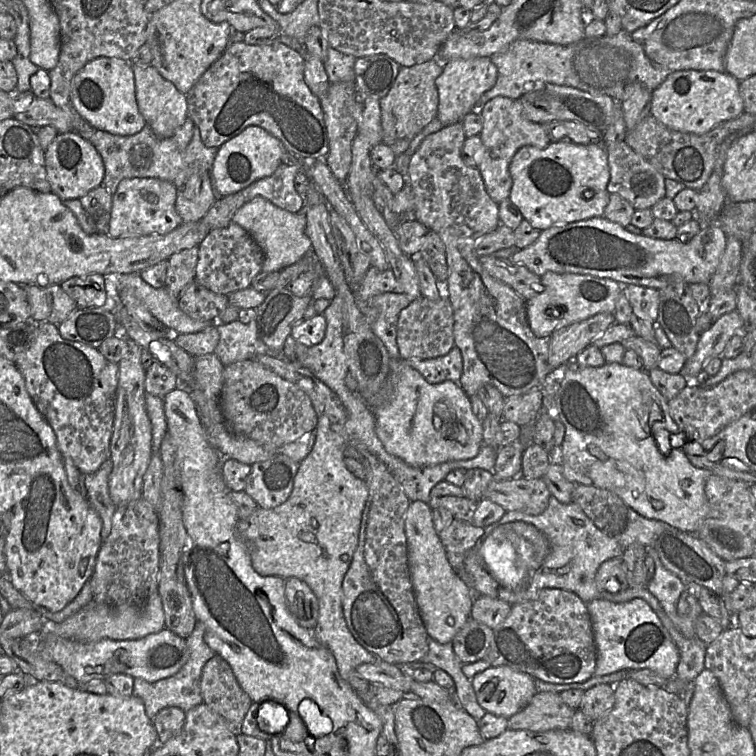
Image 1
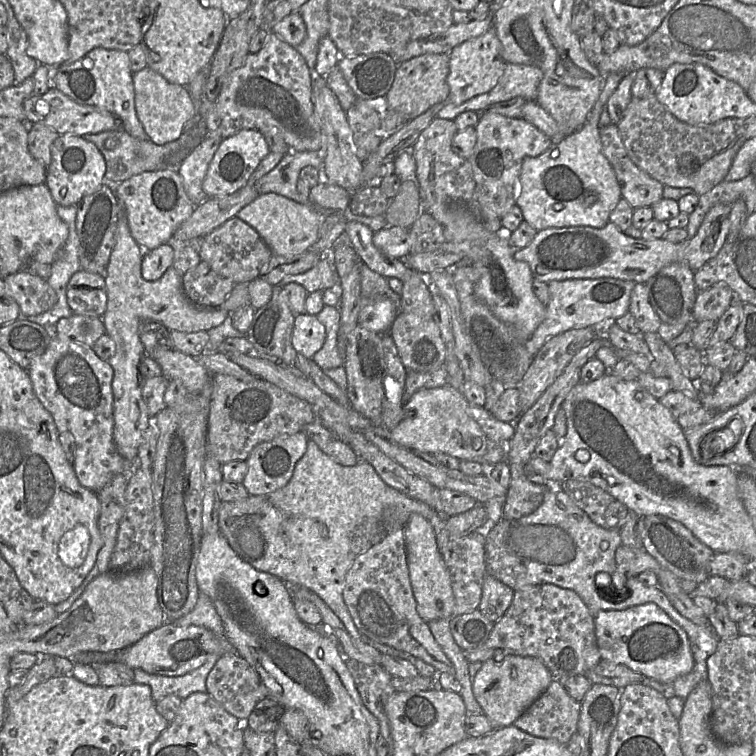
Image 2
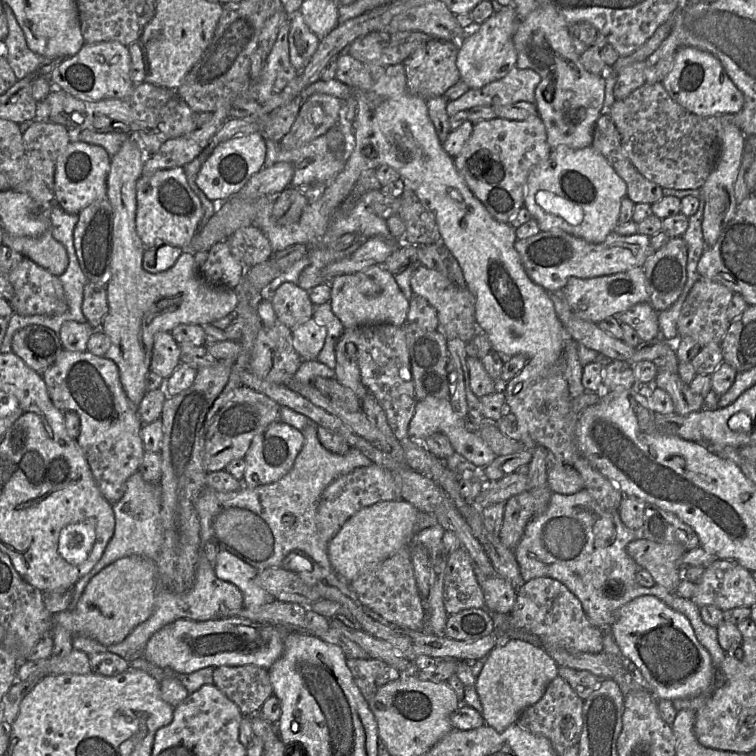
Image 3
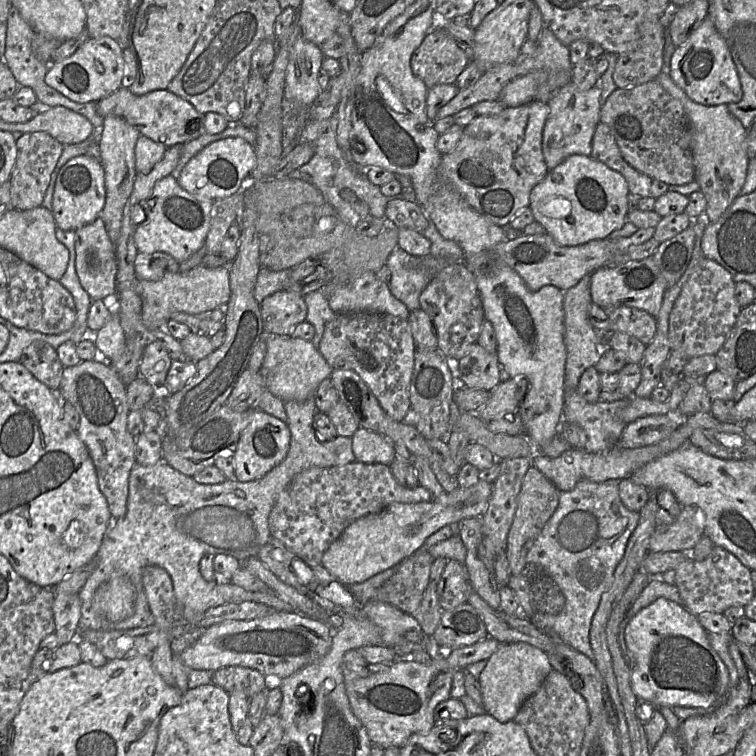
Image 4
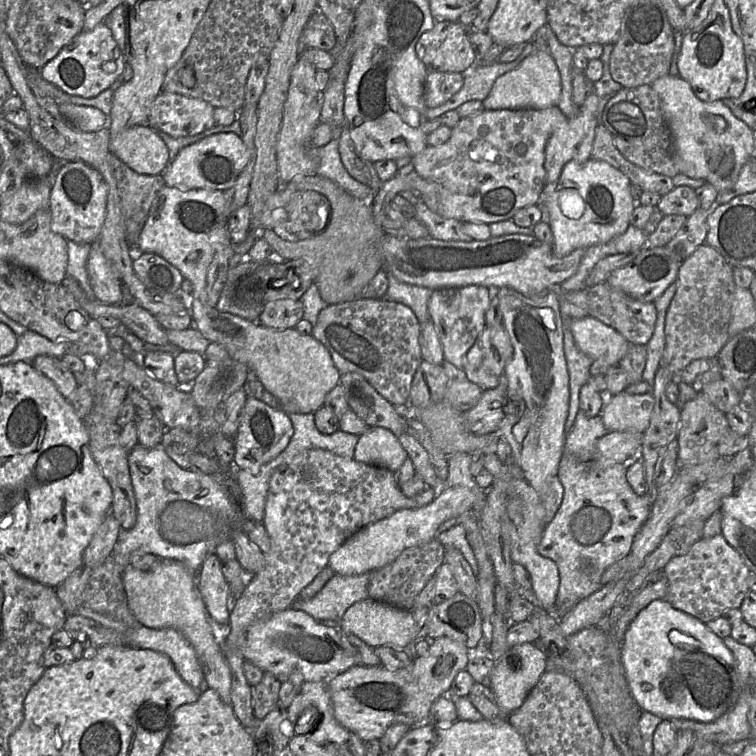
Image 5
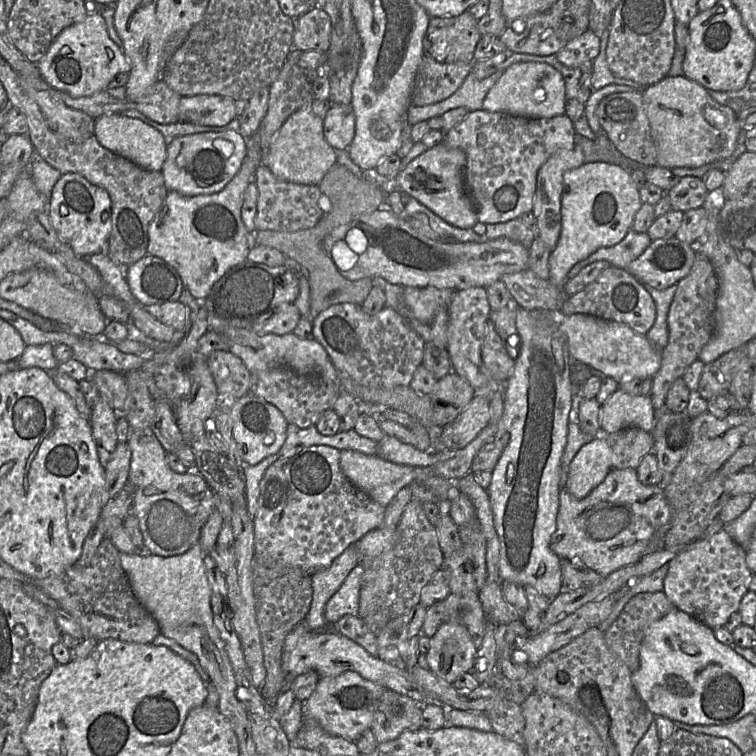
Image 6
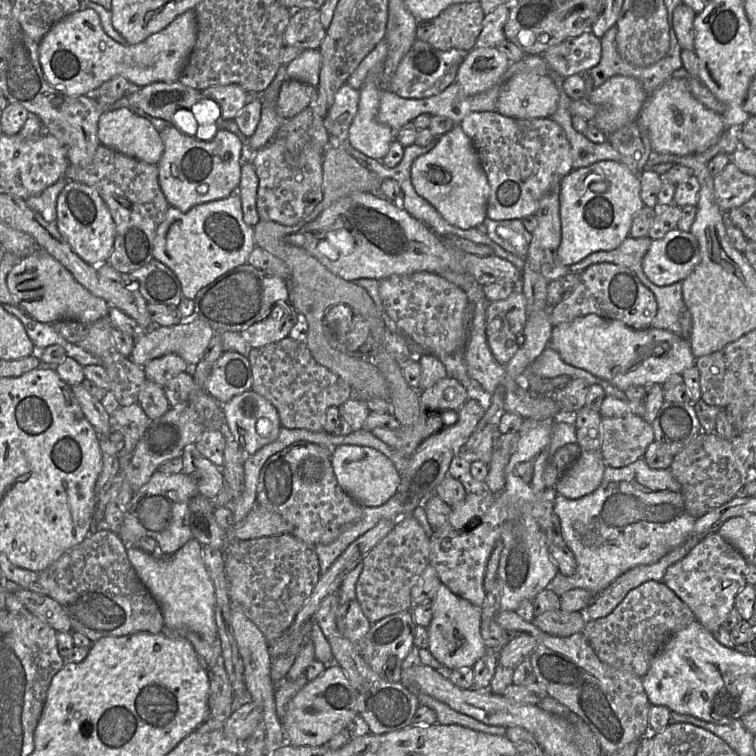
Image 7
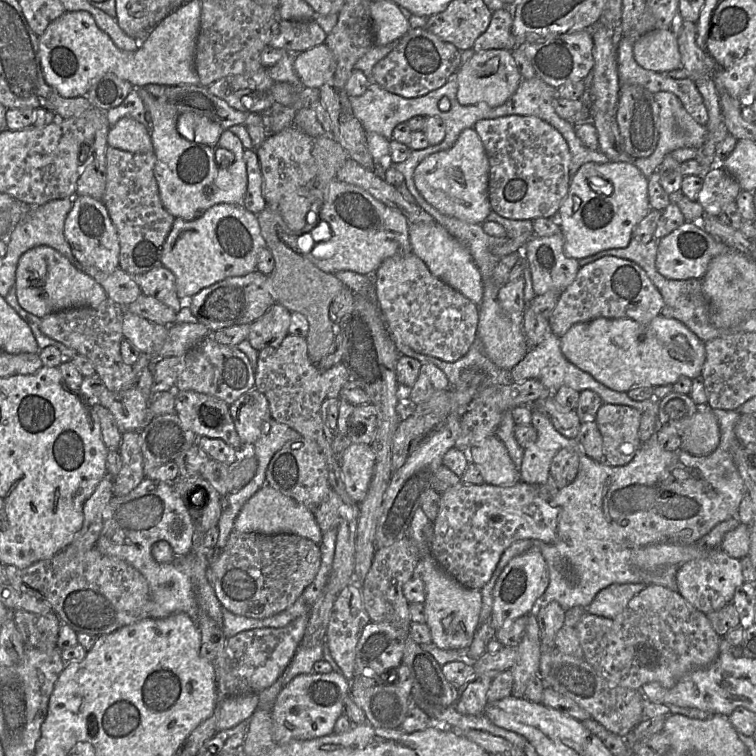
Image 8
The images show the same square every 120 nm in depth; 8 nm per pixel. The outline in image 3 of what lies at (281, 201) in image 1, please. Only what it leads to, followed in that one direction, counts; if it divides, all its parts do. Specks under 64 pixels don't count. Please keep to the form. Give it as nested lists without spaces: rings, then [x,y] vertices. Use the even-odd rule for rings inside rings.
[[[321,135],[300,147],[285,150],[276,142],[265,139],[266,158],[264,166],[272,166],[278,162],[289,162],[295,170],[290,187],[307,188],[328,185],[345,166],[345,157],[332,152],[326,135]]]

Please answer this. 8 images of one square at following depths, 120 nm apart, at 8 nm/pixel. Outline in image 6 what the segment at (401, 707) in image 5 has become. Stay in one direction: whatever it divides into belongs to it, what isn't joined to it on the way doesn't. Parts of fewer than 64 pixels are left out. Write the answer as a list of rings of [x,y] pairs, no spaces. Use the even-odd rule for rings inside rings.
[[[445,622],[431,637],[426,659],[430,671],[452,684],[462,673],[471,672],[477,652],[465,626]],[[355,671],[319,678],[311,696],[302,705],[303,720],[313,720],[331,735],[356,741],[365,730],[371,729],[377,702],[385,689]]]

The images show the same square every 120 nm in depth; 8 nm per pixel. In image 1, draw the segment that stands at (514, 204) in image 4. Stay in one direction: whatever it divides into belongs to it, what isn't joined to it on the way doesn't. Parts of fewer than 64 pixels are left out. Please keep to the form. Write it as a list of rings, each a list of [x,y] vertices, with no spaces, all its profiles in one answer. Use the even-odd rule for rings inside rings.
[[[495,97],[481,108],[480,113],[483,118],[483,128],[480,133],[483,146],[481,160],[477,168],[488,195],[495,203],[499,204],[510,196],[513,181],[509,167],[516,152],[523,146],[544,149],[550,144],[550,139],[542,125],[523,116],[519,99]]]

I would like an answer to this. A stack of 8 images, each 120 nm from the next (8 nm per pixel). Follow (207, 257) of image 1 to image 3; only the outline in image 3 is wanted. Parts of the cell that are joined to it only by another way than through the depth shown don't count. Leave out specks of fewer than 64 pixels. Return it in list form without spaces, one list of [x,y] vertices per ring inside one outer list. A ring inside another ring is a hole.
[[[253,225],[239,228],[226,241],[246,269],[267,261],[274,253],[267,237]]]

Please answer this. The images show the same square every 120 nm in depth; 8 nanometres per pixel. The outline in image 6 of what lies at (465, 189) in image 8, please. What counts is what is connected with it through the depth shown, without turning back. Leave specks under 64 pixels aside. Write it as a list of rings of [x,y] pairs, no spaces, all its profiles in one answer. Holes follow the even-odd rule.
[[[440,143],[429,148],[397,174],[396,188],[411,195],[449,224],[470,229],[478,223],[478,216],[465,186],[465,167],[466,154],[461,149]]]

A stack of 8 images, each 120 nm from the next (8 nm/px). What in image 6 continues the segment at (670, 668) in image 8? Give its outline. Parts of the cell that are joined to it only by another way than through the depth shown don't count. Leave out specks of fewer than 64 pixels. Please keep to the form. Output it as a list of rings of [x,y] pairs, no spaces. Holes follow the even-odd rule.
[[[663,591],[642,592],[633,596],[624,606],[618,618],[604,632],[604,638],[609,650],[626,664],[631,672],[640,666],[640,648],[648,626],[667,615],[675,606]]]

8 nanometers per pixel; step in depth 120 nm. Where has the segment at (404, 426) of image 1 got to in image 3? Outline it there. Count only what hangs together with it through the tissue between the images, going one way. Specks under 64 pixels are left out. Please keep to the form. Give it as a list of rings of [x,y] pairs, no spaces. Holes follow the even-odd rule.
[[[426,398],[416,402],[408,428],[409,438],[423,443],[424,439],[433,433],[442,433],[447,436],[454,451],[478,469],[483,469],[496,457],[478,432],[470,432],[466,429],[464,421],[454,412],[449,399]]]

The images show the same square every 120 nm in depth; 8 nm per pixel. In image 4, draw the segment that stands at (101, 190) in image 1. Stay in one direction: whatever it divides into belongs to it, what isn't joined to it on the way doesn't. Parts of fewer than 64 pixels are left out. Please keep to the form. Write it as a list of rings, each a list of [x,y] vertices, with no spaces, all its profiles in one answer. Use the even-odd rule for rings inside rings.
[[[99,216],[75,232],[75,267],[82,287],[92,300],[108,300],[111,305],[114,305],[117,294],[117,257],[115,245],[109,238],[103,219]]]

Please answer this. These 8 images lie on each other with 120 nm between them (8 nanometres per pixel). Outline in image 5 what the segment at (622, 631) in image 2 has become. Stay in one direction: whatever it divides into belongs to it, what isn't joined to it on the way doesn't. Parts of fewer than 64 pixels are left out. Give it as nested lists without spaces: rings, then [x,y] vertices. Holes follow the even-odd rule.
[[[666,600],[651,602],[631,622],[622,642],[621,659],[635,703],[641,711],[662,719],[711,722],[730,711],[741,693],[735,658],[723,639]]]

